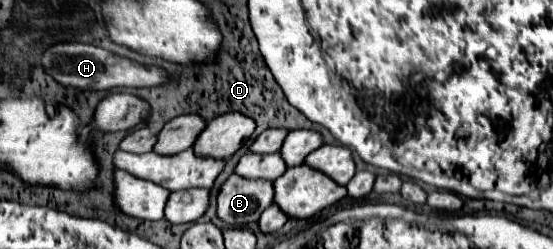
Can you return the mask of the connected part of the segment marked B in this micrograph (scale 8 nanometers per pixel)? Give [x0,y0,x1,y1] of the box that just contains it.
[215,175,273,227]

